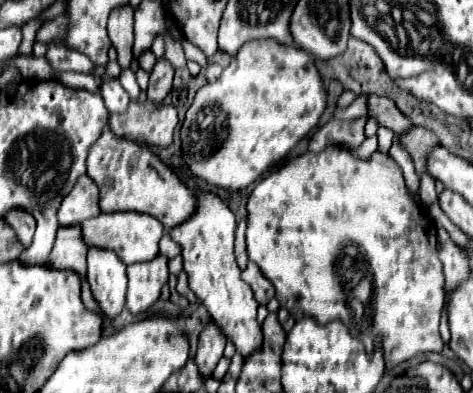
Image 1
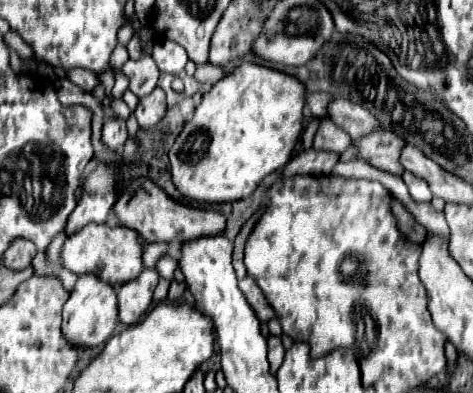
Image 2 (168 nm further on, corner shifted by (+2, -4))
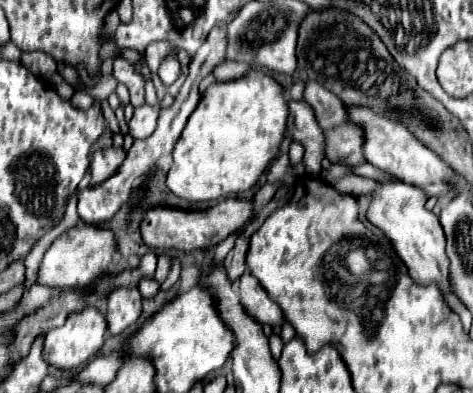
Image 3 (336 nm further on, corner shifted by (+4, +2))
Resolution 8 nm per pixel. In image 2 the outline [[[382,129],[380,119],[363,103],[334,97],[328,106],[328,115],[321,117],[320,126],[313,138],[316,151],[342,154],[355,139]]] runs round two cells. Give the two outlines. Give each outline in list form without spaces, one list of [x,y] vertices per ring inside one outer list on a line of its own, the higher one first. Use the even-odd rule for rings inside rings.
[[[334,97],[328,106],[328,116],[334,125],[355,139],[382,129],[380,119],[363,103],[351,102],[344,97]]]
[[[328,115],[321,117],[320,126],[313,138],[313,148],[316,151],[328,151],[342,154],[348,146],[352,146],[352,137],[331,122]]]

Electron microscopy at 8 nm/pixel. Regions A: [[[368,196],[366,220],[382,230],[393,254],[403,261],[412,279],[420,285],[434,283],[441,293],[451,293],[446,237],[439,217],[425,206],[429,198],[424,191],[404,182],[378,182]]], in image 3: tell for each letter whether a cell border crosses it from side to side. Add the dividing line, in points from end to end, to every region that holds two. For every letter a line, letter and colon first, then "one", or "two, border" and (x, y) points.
A: one

